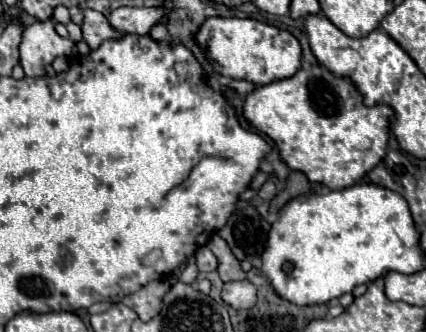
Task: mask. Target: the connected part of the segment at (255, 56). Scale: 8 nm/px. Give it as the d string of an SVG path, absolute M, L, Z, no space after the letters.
M208 17L200 29L196 31L194 39L202 45L208 57L222 65L222 77L230 79L244 79L256 85L266 85L278 79L292 77L300 67L302 49L296 37L288 31L276 29L272 25L254 21L254 19L222 19L222 17Z

